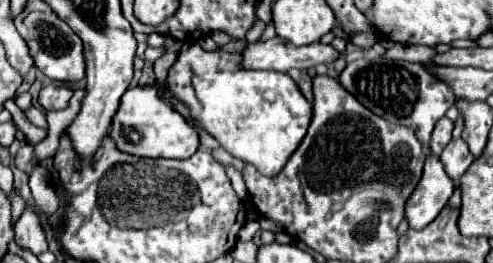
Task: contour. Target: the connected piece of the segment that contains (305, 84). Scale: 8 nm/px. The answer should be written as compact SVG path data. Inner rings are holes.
M289 70L287 74L297 82L299 90L303 92L303 96L311 102L313 100L313 94L311 94L311 76L305 70Z

